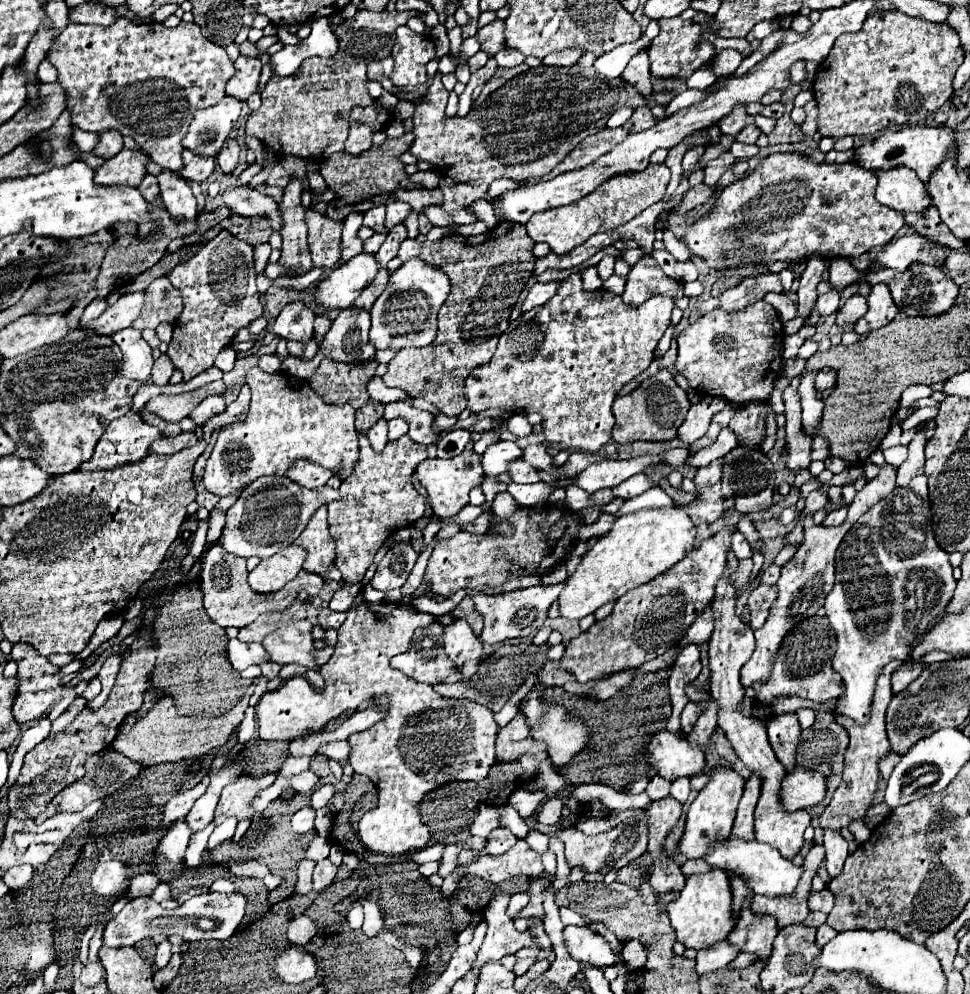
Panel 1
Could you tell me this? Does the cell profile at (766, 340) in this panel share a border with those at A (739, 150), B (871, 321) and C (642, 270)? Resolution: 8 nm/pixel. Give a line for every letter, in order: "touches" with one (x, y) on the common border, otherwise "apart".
A: apart
B: apart
C: apart

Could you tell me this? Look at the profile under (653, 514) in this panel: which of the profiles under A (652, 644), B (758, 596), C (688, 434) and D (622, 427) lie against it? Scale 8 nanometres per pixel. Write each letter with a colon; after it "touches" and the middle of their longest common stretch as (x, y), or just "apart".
A: touches (656, 576)
B: apart
C: apart
D: apart

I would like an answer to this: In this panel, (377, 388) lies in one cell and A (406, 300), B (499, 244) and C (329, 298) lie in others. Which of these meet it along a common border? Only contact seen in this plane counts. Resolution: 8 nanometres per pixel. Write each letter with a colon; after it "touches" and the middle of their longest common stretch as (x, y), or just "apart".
A: apart
B: touches (395, 387)
C: apart

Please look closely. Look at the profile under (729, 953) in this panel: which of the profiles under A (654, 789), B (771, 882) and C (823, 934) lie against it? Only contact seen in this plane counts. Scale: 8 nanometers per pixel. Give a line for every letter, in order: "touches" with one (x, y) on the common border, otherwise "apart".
A: apart
B: apart
C: apart

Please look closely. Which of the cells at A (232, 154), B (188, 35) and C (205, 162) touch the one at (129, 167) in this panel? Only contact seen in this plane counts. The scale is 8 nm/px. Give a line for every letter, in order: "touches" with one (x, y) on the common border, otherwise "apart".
A: apart
B: touches (146, 152)
C: apart

